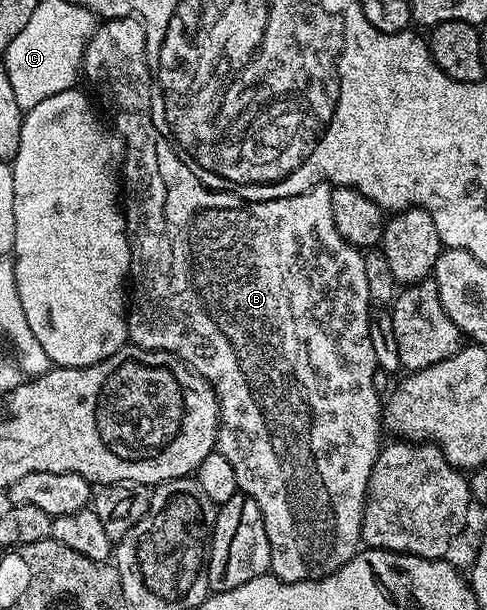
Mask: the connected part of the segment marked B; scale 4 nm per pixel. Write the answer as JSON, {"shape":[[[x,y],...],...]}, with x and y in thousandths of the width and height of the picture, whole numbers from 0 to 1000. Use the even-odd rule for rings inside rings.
{"shape":[[[273,26],[226,30],[195,44],[189,62],[172,82],[166,123],[172,126],[172,131],[179,131],[179,134],[193,143],[195,152],[191,151],[191,156],[197,159],[197,164],[197,156],[201,156],[203,164],[199,164],[199,169],[203,172],[209,169],[211,174],[234,189],[230,210],[232,215],[248,223],[251,241],[255,244],[255,261],[246,277],[246,289],[255,297],[257,308],[255,352],[259,357],[259,385],[267,390],[267,452],[271,454],[271,484],[263,492],[265,505],[259,520],[259,548],[265,562],[277,570],[302,570],[314,577],[353,579],[355,584],[380,593],[392,607],[413,613],[439,636],[439,644],[448,649],[448,718],[444,723],[444,739],[460,744],[460,751],[468,751],[468,757],[476,764],[476,772],[485,775],[491,808],[499,813],[526,816],[526,830],[534,830],[538,848],[542,849],[542,869],[550,875],[550,889],[554,890],[554,938],[559,943],[563,943],[567,949],[581,951],[593,957],[600,954],[624,954],[626,951],[655,951],[667,944],[678,944],[690,934],[698,934],[698,928],[715,923],[739,902],[739,893],[743,892],[743,844],[747,843],[747,830],[752,828],[752,805],[756,803],[756,790],[764,777],[764,764],[772,757],[778,733],[789,721],[789,697],[784,693],[789,662],[780,649],[776,656],[776,636],[768,631],[768,615],[778,615],[780,605],[772,593],[772,574],[764,574],[764,554],[760,552],[764,493],[756,482],[756,456],[747,451],[747,430],[752,428],[752,421],[737,408],[723,405],[698,384],[698,377],[690,374],[690,362],[682,354],[680,303],[663,298],[641,305],[628,315],[618,315],[591,325],[567,325],[565,328],[503,328],[474,315],[446,315],[439,308],[419,307],[411,298],[411,292],[402,292],[402,285],[394,285],[394,279],[386,279],[386,272],[378,272],[378,266],[366,257],[349,231],[337,226],[337,220],[329,220],[320,213],[320,207],[312,200],[312,161],[316,159],[320,139],[314,125],[308,121],[304,102],[300,100],[300,46],[290,33]]]}

